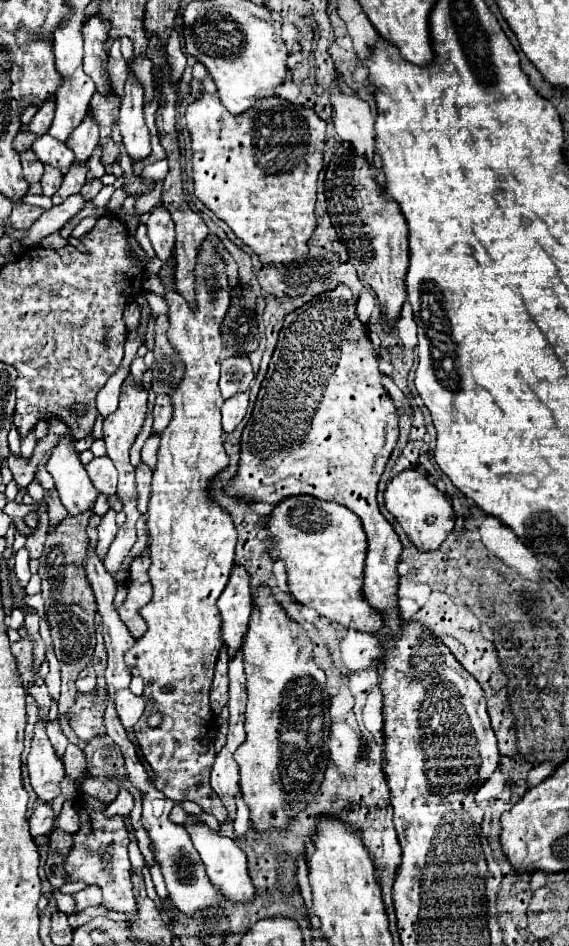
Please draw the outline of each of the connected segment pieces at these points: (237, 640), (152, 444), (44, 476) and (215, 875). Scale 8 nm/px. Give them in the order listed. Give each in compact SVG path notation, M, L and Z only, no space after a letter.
M233 565L229 583L221 597L217 599L217 607L223 617L223 641L229 649L229 657L235 657L237 649L243 643L243 635L247 631L249 615L251 615L251 595L249 595L249 573L243 565Z
M151 433L143 445L143 451L141 451L141 459L153 469L155 465L155 457L157 457L157 447L159 447L159 433Z
M47 452L41 463L37 467L37 471L35 474L35 478L41 483L44 489L51 490L54 488L54 480L52 479L52 476L46 471L45 465L47 462L47 459L49 459L49 452Z
M185 815L185 823L183 823L185 831L189 833L195 849L199 851L201 855L201 861L205 863L205 869L207 869L207 875L211 877L211 881L215 885L219 885L219 889L223 891L223 895L227 899L235 899L235 901L251 901L251 897L255 895L255 887L247 875L247 863L245 863L245 853L239 849L239 845L221 835L219 831L213 831L211 827L207 827L199 815Z

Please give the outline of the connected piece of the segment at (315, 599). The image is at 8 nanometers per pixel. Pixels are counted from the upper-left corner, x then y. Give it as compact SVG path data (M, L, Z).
M293 495L275 505L267 517L267 529L275 539L271 541L273 555L285 563L289 593L299 603L355 631L377 633L381 629L381 615L361 595L367 537L353 511L311 495Z

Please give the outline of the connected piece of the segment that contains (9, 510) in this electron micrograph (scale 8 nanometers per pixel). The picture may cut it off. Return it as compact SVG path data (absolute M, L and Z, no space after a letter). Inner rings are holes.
M10 501L7 503L7 505L5 505L2 511L12 518L14 517L24 518L27 514L37 511L38 508L39 508L38 503L25 505L17 504L15 501Z

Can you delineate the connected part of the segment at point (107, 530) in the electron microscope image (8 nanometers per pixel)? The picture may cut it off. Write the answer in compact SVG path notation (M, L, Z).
M109 509L109 511L101 517L101 523L97 525L97 535L99 535L97 553L99 553L99 559L103 559L103 557L107 555L107 549L109 549L109 545L111 545L111 541L115 539L115 533L117 533L115 511Z

